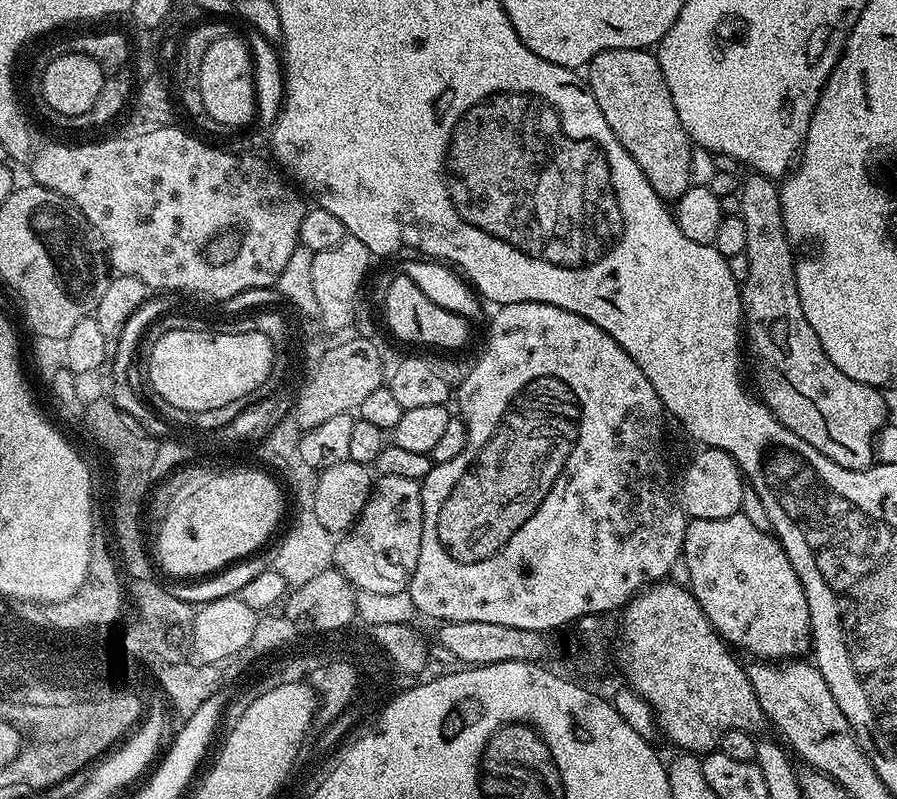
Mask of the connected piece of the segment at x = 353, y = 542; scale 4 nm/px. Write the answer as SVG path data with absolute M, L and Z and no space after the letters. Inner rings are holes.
M380 476L372 485L372 496L366 502L356 523L335 541L334 568L361 592L378 594L382 589L388 594L407 592L414 570L418 566L418 554L422 550L422 498L421 481L410 478L390 478Z

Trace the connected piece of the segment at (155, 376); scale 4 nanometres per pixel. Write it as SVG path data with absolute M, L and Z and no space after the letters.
M193 326L190 328L183 328L182 330L174 330L173 332L164 330L161 331L161 336L157 338L156 340L156 345L153 346L152 348L152 353L149 354L148 356L148 380L150 383L152 383L152 388L154 391L157 392L159 399L163 402L169 403L172 406L178 407L179 410L184 410L184 411L206 411L206 410L213 410L214 407L218 406L225 406L226 403L228 402L234 402L235 400L241 399L243 396L250 395L252 394L256 388L260 388L264 382L270 379L270 371L268 370L267 366L269 365L269 355L266 352L266 344L262 340L262 338L246 338L242 334L222 334L222 333L214 333L209 330L203 330L203 332L199 332L198 330L199 327Z

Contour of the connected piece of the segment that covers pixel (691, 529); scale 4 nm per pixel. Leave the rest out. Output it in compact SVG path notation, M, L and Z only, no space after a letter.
M742 512L730 518L689 519L684 525L682 568L683 564L688 571L687 583L692 596L698 606L702 606L706 618L725 644L749 652L752 658L760 662L791 662L811 649L812 623L806 590L786 550L772 532L758 530Z

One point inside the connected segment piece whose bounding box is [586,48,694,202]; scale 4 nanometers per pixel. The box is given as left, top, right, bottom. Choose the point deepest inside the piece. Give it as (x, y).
(629, 85)

